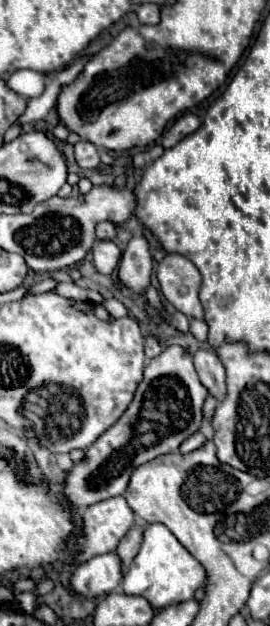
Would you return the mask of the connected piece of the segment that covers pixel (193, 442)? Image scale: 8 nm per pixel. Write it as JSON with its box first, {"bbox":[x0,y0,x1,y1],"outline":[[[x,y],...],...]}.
{"bbox":[179,433,205,453],"outline":[[[195,433],[195,435],[191,435],[191,437],[189,437],[181,447],[179,447],[179,451],[181,451],[181,453],[191,453],[191,451],[199,449],[203,443],[205,443],[203,433]]]}

